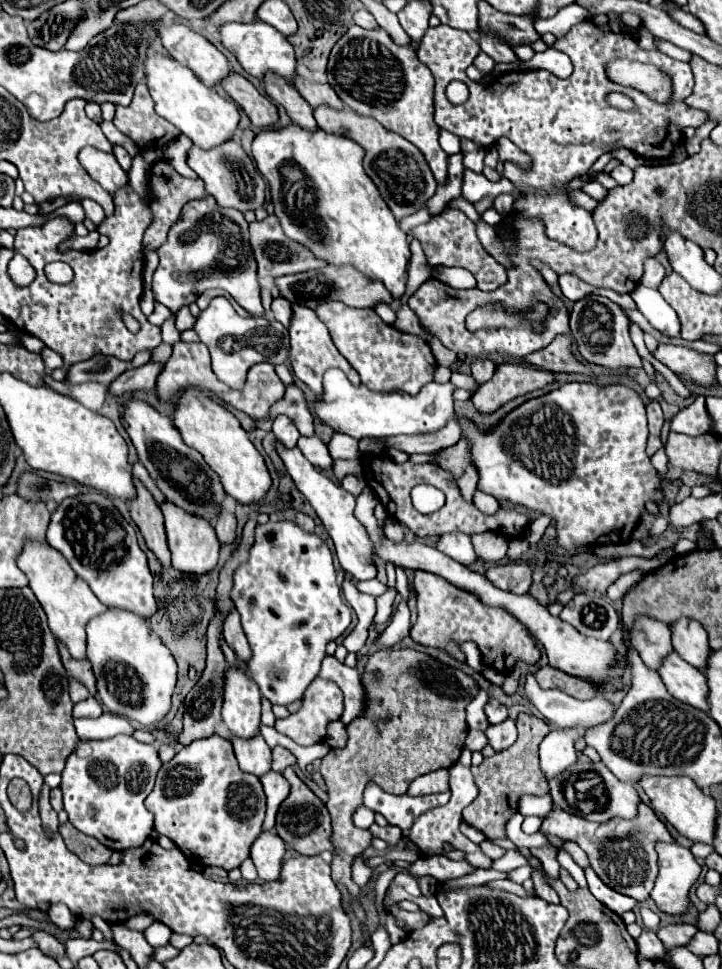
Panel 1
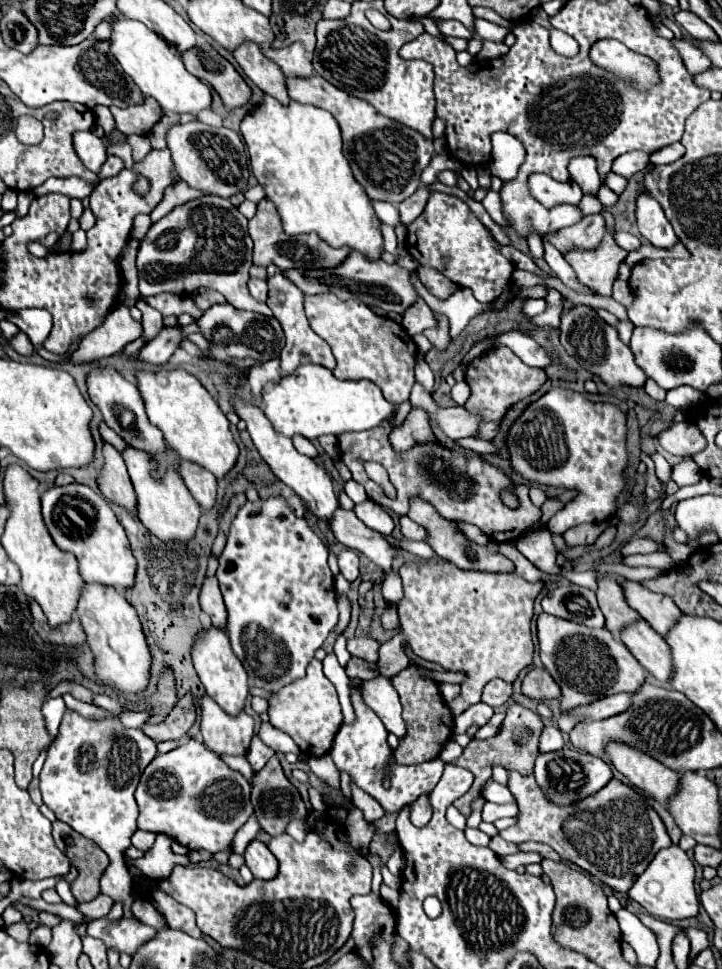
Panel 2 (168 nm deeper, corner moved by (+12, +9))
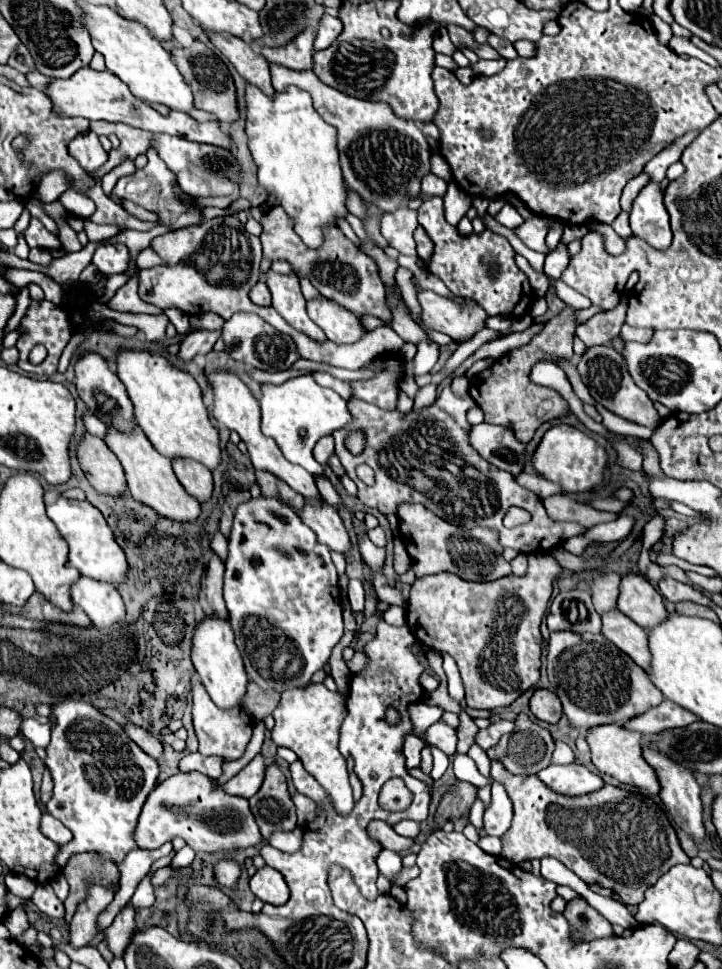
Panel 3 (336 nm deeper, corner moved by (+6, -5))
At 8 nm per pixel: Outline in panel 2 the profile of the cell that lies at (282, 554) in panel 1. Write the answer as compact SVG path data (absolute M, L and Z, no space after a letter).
M281 496L259 498L257 502L247 500L233 518L227 546L219 556L217 580L229 612L227 634L231 638L233 652L243 662L253 686L277 692L293 680L303 678L315 650L321 648L323 640L335 628L339 616L337 592L327 556L329 550L321 536L307 524L305 518L297 518L287 500Z

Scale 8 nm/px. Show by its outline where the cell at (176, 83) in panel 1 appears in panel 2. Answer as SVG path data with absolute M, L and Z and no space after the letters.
M121 14L109 16L113 34L109 38L111 42L111 54L117 58L121 64L123 72L133 78L133 82L141 88L145 96L151 96L159 102L159 106L167 112L177 112L177 114L191 114L193 118L197 116L197 110L205 110L211 106L211 92L209 88L197 80L193 74L189 74L175 54L175 50L155 32L151 32L147 26L127 20Z

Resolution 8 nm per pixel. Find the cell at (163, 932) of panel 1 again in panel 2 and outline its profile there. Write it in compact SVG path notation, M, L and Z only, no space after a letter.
M67 710L63 714L59 734L47 750L47 760L39 776L43 804L75 832L99 844L111 858L111 866L101 878L101 892L111 896L115 902L123 902L125 918L133 918L129 910L133 902L129 894L133 882L129 870L125 868L125 850L131 846L131 836L137 832L137 802L133 792L143 770L155 756L155 742L139 728L125 728L113 716L93 720Z

